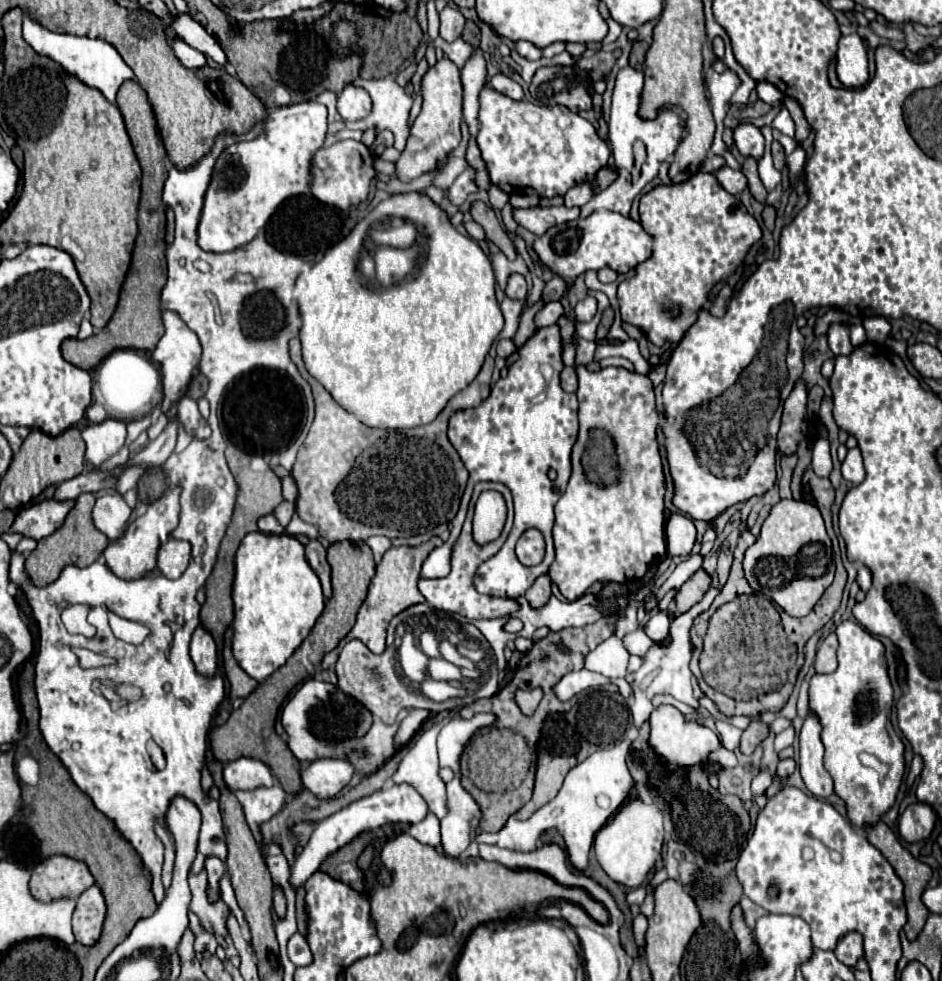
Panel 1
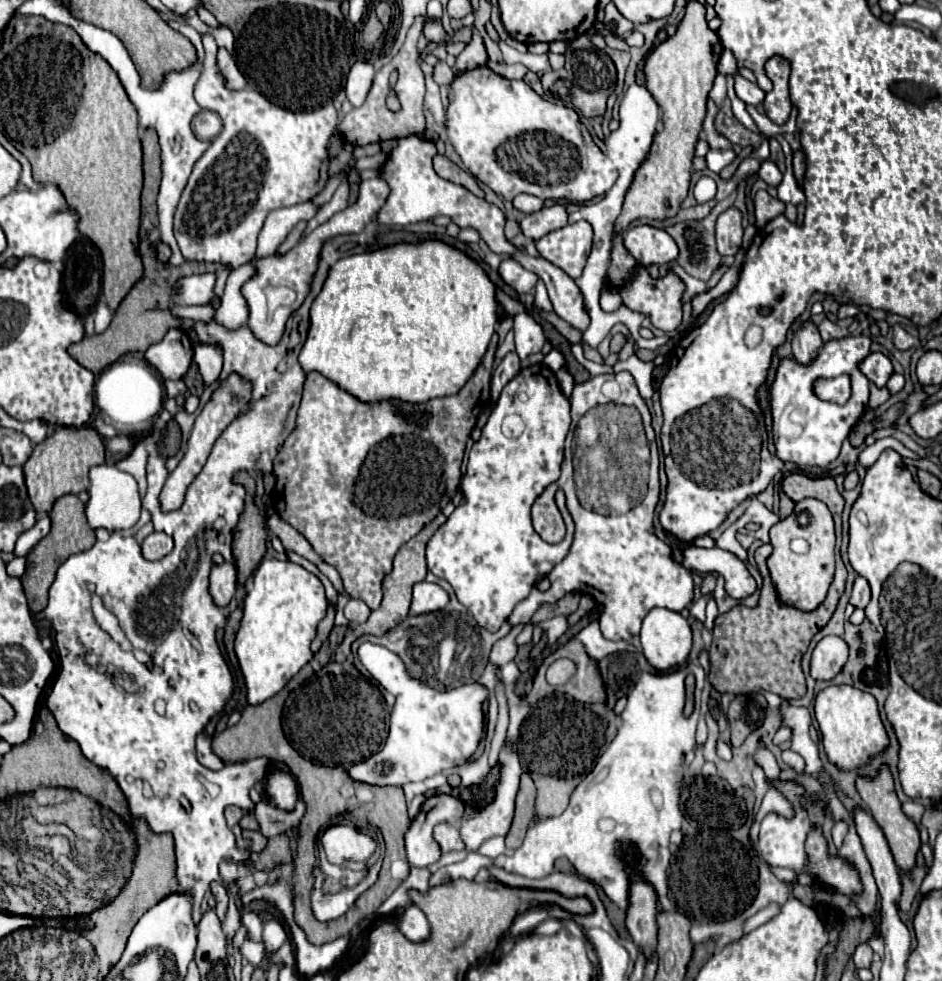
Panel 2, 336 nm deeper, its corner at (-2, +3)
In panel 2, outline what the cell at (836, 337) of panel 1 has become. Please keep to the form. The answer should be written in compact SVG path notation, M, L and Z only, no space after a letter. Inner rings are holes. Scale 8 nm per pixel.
M869 353L863 361L859 361L859 369L877 387L885 387L889 375L893 373L893 365L883 353Z

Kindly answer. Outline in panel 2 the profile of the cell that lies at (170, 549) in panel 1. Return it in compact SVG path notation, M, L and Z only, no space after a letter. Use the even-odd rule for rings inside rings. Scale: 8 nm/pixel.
M155 531L155 533L151 533L151 535L143 541L141 549L143 549L143 557L145 557L145 559L157 561L157 559L163 559L165 555L171 553L173 541L171 541L169 535Z

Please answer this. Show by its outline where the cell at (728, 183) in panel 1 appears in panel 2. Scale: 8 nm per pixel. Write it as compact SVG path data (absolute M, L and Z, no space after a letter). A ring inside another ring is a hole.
M729 207L717 217L717 251L725 255L735 255L741 247L743 237L743 215L739 209Z

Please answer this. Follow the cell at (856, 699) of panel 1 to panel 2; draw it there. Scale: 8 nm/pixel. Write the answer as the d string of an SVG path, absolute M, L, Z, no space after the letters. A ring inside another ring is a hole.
M829 685L817 693L815 717L821 729L825 755L841 771L859 769L889 747L889 737L879 717L877 699L869 691L861 691L851 685Z

